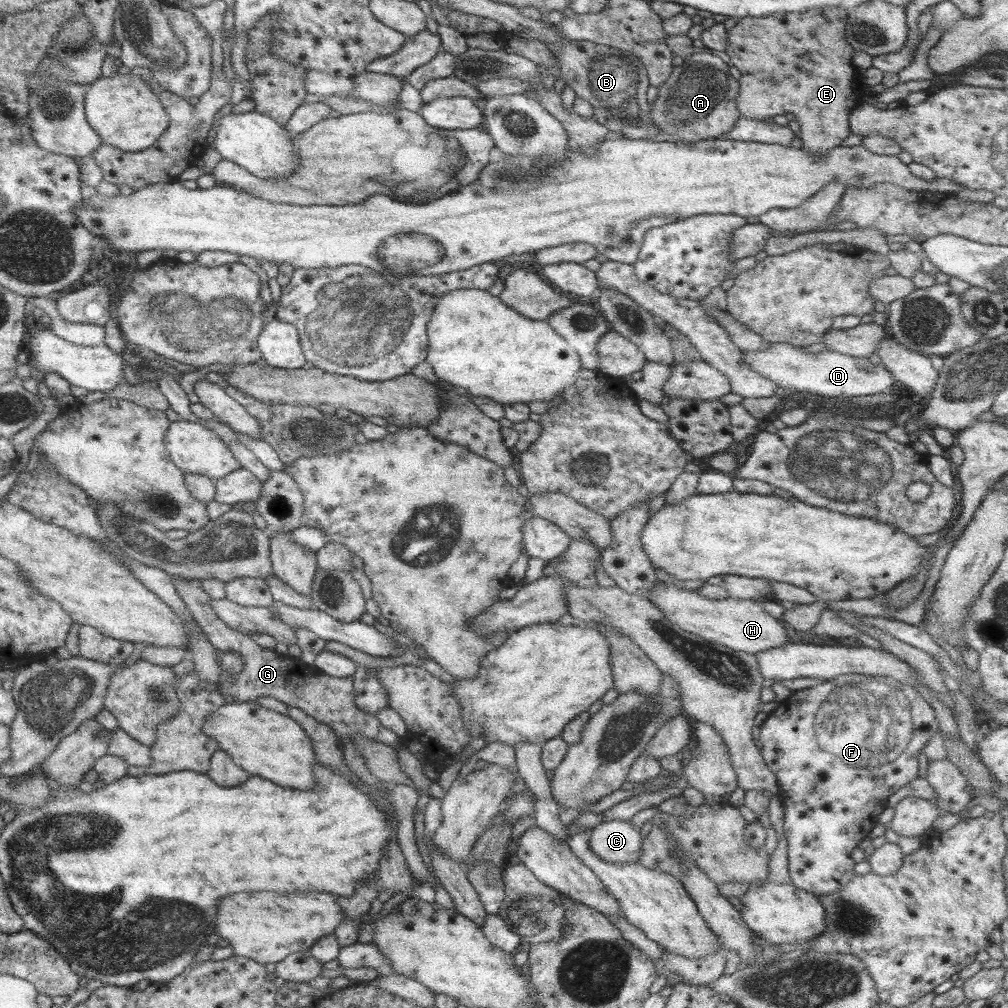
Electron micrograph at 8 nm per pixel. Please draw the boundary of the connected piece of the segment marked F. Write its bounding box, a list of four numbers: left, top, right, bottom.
[759,673,940,896]

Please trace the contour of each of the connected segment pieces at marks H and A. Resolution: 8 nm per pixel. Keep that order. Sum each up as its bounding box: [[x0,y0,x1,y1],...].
[[650,583,788,654],[650,51,740,143]]

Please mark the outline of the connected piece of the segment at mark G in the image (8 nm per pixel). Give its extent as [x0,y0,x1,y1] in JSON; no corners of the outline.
[171,575,404,747]

